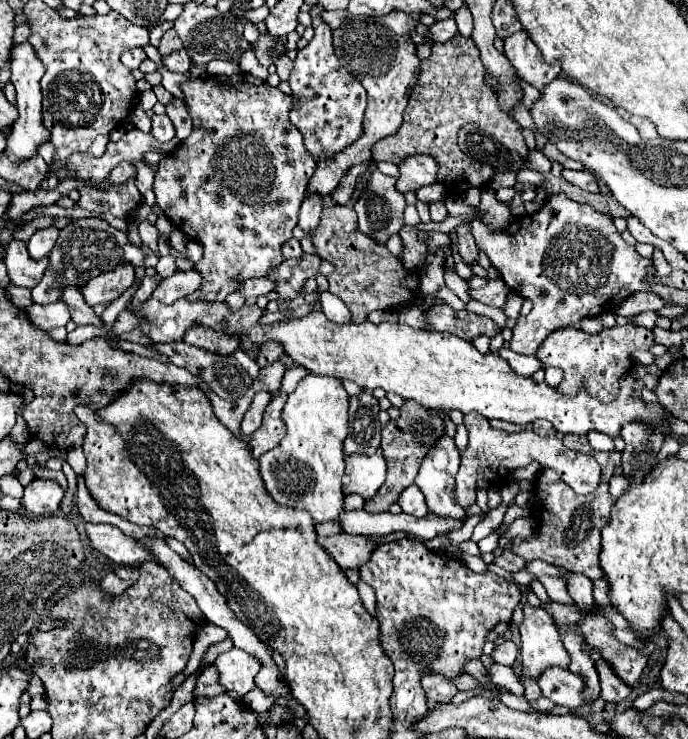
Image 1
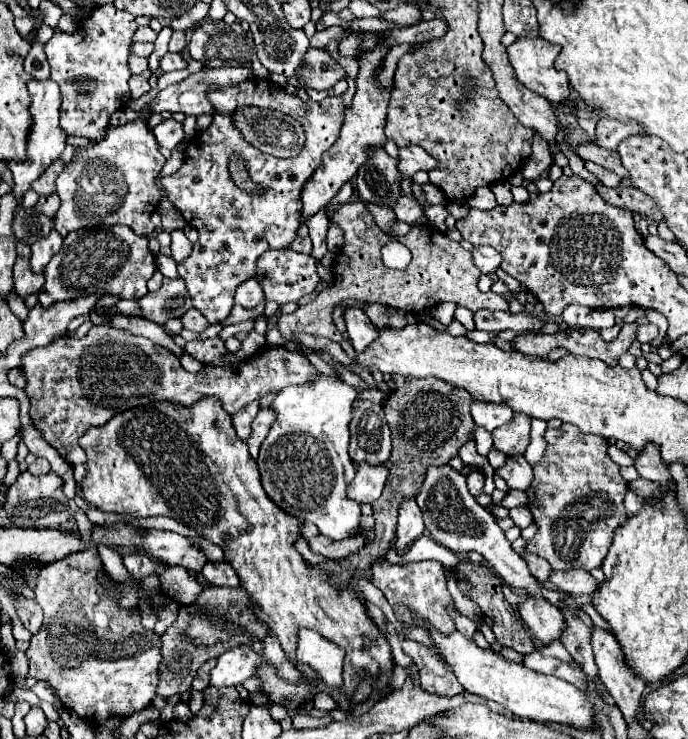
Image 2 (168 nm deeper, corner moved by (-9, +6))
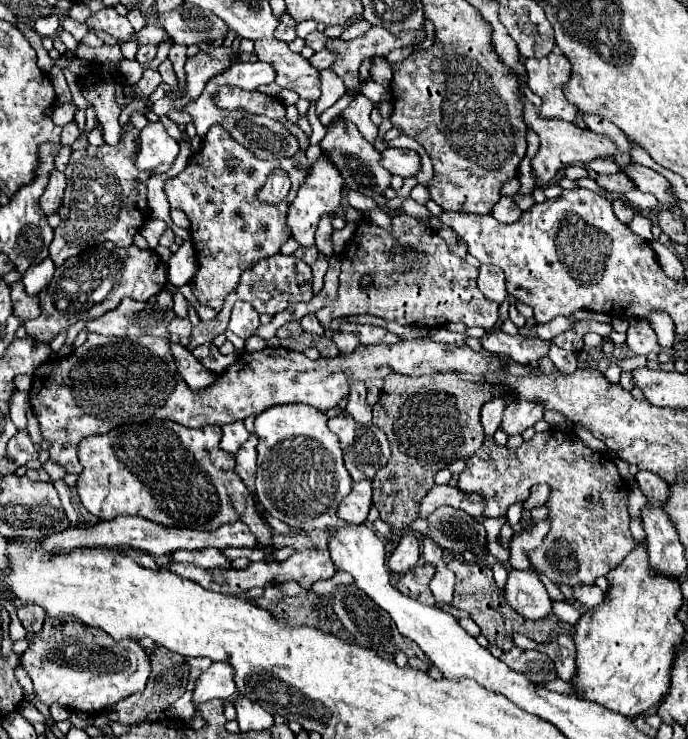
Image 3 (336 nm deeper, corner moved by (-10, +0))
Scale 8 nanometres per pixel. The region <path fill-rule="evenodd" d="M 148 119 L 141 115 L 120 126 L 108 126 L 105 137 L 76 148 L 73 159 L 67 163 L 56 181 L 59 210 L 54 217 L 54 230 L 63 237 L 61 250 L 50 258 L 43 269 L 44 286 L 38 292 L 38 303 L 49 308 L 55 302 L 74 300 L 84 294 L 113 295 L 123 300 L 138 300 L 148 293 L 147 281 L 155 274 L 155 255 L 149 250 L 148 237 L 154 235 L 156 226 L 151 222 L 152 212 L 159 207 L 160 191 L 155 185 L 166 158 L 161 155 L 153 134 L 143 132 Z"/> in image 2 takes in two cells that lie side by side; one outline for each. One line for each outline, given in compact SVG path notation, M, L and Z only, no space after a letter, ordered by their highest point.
M141 115L120 126L108 126L105 137L76 148L73 159L67 163L56 181L59 210L54 217L54 230L61 237L78 230L122 224L129 226L139 237L151 237L156 226L151 222L152 212L159 207L160 191L155 185L166 158L161 155L153 134L143 132L148 119Z
M116 224L114 226L100 226L96 229L78 230L67 234L61 250L50 258L43 269L44 286L38 292L38 303L42 308L49 308L55 302L74 300L84 297L84 294L98 296L113 295L123 300L138 300L148 293L147 281L155 274L155 255L149 250L148 237L139 237L129 229L129 226Z

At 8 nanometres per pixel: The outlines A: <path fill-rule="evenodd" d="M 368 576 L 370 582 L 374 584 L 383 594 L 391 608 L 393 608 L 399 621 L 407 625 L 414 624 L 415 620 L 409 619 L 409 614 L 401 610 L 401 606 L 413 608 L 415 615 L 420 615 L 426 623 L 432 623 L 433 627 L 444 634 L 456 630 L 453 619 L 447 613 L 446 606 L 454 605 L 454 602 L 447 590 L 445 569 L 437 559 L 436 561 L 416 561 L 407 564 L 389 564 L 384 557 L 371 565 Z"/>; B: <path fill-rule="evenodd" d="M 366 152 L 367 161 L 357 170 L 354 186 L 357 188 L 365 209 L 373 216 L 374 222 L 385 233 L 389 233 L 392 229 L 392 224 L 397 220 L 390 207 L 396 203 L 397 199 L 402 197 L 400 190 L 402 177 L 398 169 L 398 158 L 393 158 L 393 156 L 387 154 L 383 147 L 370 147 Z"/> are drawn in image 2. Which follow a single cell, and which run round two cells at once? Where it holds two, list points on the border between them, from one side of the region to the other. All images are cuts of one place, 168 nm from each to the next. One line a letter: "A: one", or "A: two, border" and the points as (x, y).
A: one
B: two, border (362, 201), (369, 200), (389, 207)

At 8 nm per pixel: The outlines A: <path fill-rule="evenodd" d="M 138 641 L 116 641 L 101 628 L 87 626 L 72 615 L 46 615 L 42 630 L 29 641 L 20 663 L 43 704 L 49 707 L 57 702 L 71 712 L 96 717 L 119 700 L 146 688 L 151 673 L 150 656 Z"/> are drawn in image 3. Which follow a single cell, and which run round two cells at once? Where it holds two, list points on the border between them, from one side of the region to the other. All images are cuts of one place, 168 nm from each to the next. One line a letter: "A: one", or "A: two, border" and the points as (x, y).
A: one

